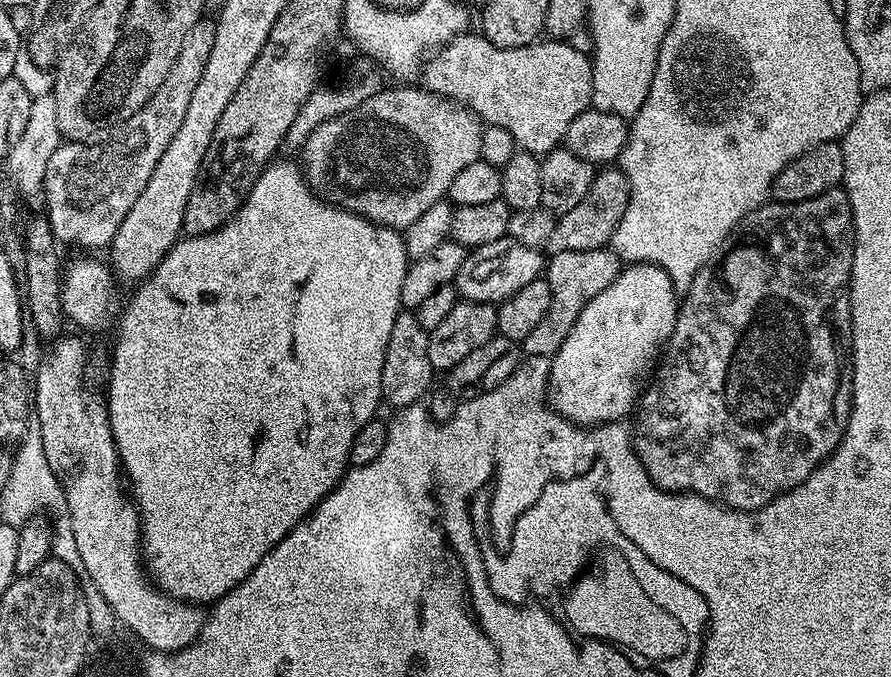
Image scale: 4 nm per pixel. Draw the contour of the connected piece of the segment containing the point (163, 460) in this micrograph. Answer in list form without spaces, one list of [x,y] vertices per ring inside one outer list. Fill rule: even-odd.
[[[277,159],[265,167],[262,175],[254,182],[252,189],[248,191],[248,196],[244,199],[244,205],[221,228],[201,236],[185,235],[177,240],[176,244],[166,254],[166,258],[162,258],[162,262],[158,262],[158,266],[152,271],[152,275],[147,276],[145,280],[139,281],[137,288],[140,289],[137,290],[136,296],[129,298],[128,305],[125,306],[124,313],[120,316],[120,329],[116,332],[116,345],[112,348],[112,369],[108,372],[108,396],[106,395],[108,421],[112,427],[112,437],[116,440],[116,449],[120,455],[123,471],[126,473],[130,484],[130,479],[132,479],[132,484],[136,487],[134,500],[138,505],[140,514],[142,556],[150,569],[151,579],[157,588],[167,592],[175,600],[186,600],[197,606],[211,605],[213,602],[221,600],[230,590],[234,590],[234,586],[241,584],[254,570],[254,566],[258,566],[258,562],[262,562],[262,558],[266,558],[266,554],[270,549],[279,540],[291,534],[300,525],[301,520],[309,512],[313,512],[317,504],[322,503],[324,497],[340,483],[341,476],[344,475],[349,467],[348,455],[350,454],[350,446],[354,442],[358,430],[362,430],[362,426],[366,426],[366,422],[370,422],[377,415],[376,407],[381,407],[382,397],[380,391],[382,390],[384,345],[390,342],[390,330],[394,330],[394,322],[402,311],[400,303],[402,278],[406,278],[406,270],[410,263],[403,235],[395,228],[387,228],[381,224],[375,224],[358,214],[346,211],[344,208],[337,208],[335,204],[326,203],[308,185],[299,163],[291,164],[288,160],[279,160]]]

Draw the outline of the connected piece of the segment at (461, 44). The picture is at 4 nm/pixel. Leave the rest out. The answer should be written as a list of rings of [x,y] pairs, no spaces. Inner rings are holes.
[[[457,34],[423,61],[422,84],[429,92],[443,96],[445,100],[463,104],[475,116],[480,117],[484,124],[510,130],[523,151],[543,157],[552,149],[561,147],[570,122],[574,122],[574,118],[578,118],[578,114],[585,112],[592,104],[592,61],[589,53],[579,52],[574,45],[564,43],[568,42],[560,38],[537,38],[524,46],[503,48],[483,34]]]

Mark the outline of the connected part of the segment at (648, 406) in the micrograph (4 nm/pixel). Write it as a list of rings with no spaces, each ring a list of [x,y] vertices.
[[[837,186],[809,200],[765,202],[746,218],[747,224],[748,244],[729,247],[715,262],[705,264],[698,274],[694,274],[690,286],[683,293],[676,313],[676,325],[662,353],[662,363],[655,369],[635,409],[636,428],[634,424],[631,437],[632,448],[636,457],[644,463],[646,474],[663,491],[691,492],[693,496],[706,497],[711,503],[723,503],[730,510],[758,512],[767,504],[779,501],[784,492],[800,487],[800,483],[839,446],[848,425],[852,409],[852,373],[850,356],[846,351],[852,327],[849,298],[852,282],[852,207],[843,187]]]

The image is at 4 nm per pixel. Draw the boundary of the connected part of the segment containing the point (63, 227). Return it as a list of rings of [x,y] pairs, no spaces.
[[[201,18],[200,21],[195,24],[190,30],[190,34],[186,34],[186,42],[182,42],[182,50],[178,54],[178,58],[174,62],[170,74],[166,74],[166,82],[162,82],[162,86],[158,86],[158,90],[133,116],[126,118],[123,124],[119,125],[111,134],[108,134],[113,134],[113,136],[105,135],[103,138],[100,138],[105,138],[105,140],[97,139],[95,142],[64,142],[54,151],[53,157],[50,158],[49,164],[46,166],[42,195],[44,194],[44,200],[48,203],[46,215],[49,224],[53,228],[53,234],[55,234],[61,245],[77,244],[80,248],[104,249],[107,249],[109,245],[111,245],[114,234],[118,234],[118,226],[122,226],[122,218],[126,218],[130,206],[134,206],[134,202],[138,202],[138,194],[142,194],[142,190],[146,190],[146,182],[150,182],[150,174],[154,174],[154,166],[158,166],[158,158],[162,158],[162,153],[166,150],[166,146],[170,146],[170,142],[174,139],[174,134],[178,134],[178,126],[182,126],[182,118],[186,114],[186,106],[190,103],[190,94],[194,94],[194,86],[198,86],[198,78],[202,78],[202,70],[206,67],[206,62],[210,58],[210,50],[214,46],[215,33],[216,25],[211,19]]]

